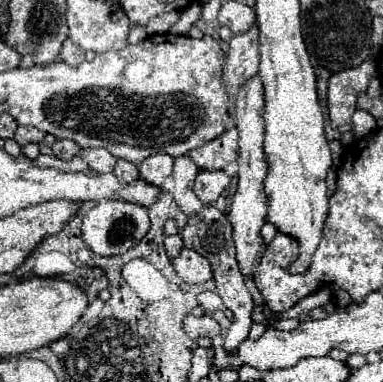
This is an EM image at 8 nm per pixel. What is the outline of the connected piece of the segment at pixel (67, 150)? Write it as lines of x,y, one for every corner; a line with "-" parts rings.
58,139
52,145
52,153
60,159
72,159
72,157
78,155
78,151
80,151
80,147
74,141
68,141
68,139

